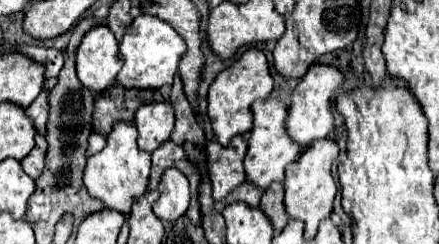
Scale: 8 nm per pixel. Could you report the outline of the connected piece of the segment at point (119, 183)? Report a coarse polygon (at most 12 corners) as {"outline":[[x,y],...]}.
{"outline":[[132,121],[114,123],[84,185],[128,213],[148,187],[150,153]]}

